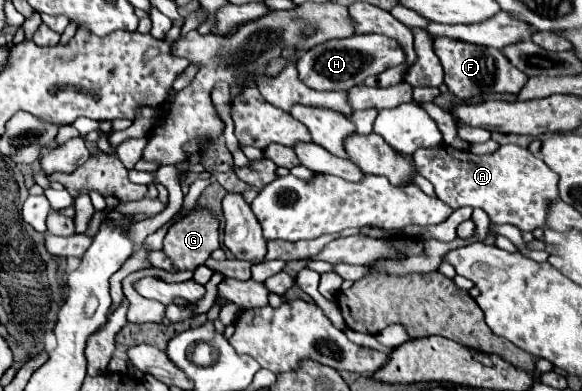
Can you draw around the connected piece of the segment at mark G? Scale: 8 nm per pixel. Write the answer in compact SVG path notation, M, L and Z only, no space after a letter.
M209 211L191 213L175 223L163 241L163 253L171 259L175 271L195 271L219 247L217 219Z

